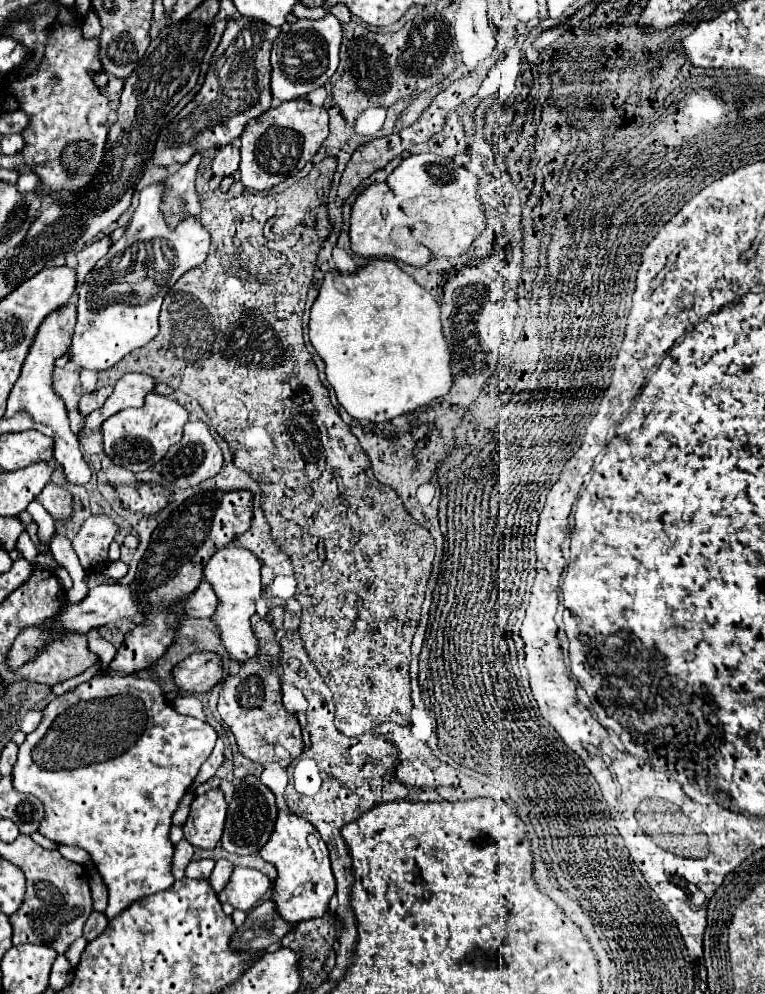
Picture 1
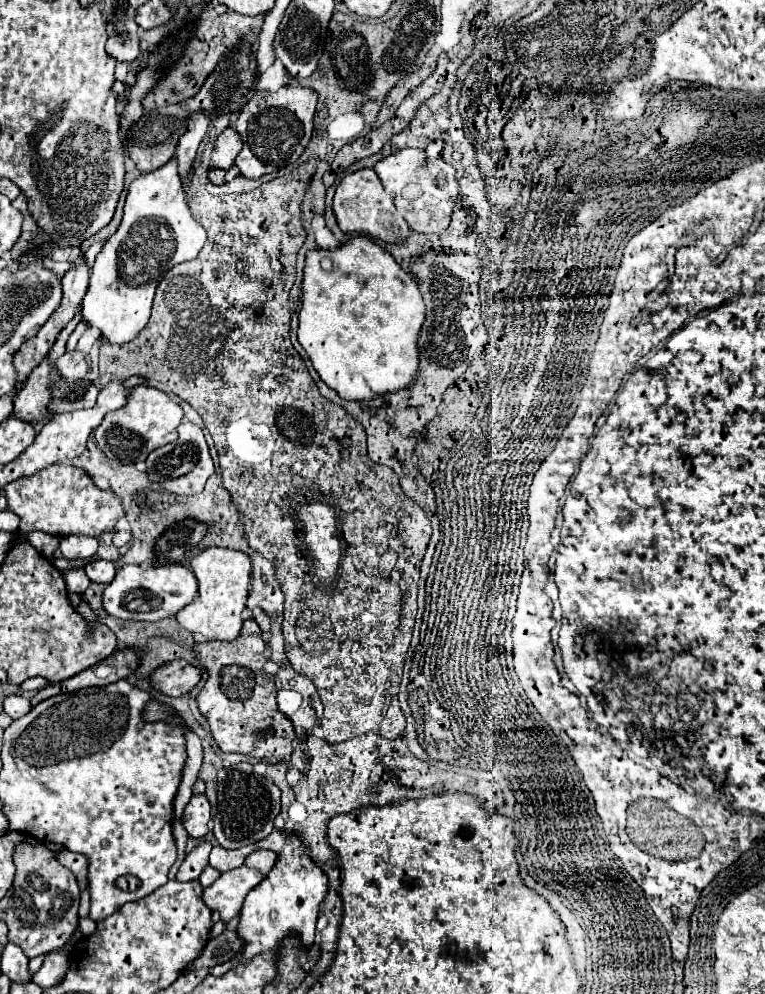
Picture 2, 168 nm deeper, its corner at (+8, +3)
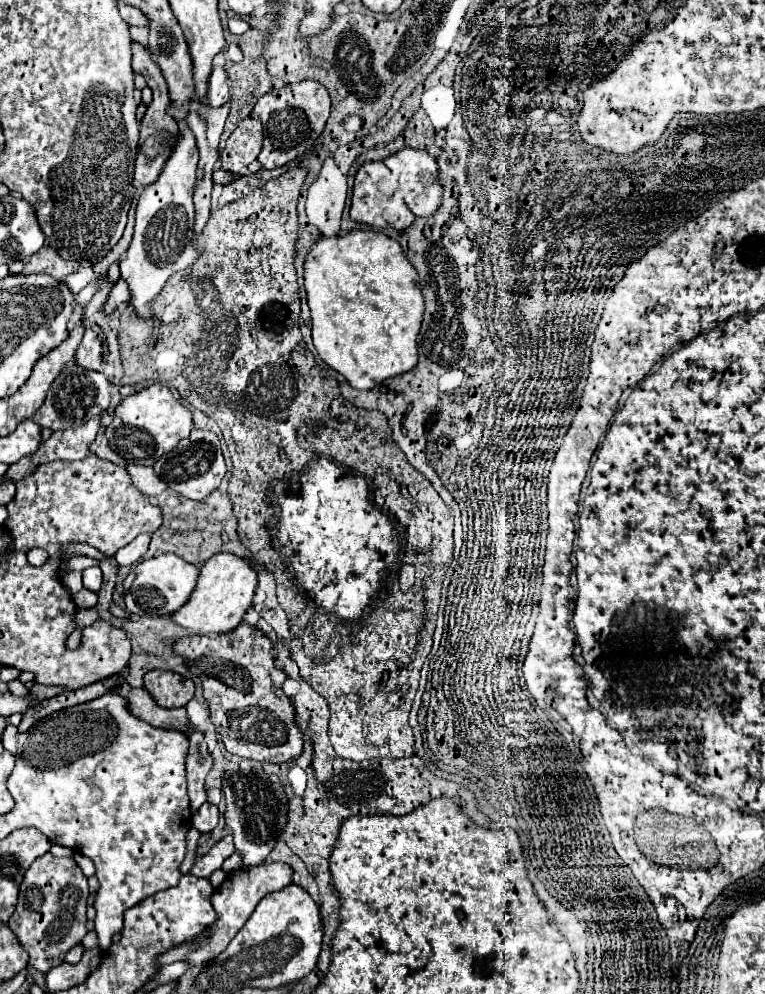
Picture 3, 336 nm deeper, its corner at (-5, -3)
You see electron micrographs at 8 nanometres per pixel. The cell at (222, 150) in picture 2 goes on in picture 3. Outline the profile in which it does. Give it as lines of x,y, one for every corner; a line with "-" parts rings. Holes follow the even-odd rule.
248,115
246,119
242,119
234,133
228,137
226,147
222,149
222,169
238,175
258,157
262,139
264,133
260,119
256,119
256,115

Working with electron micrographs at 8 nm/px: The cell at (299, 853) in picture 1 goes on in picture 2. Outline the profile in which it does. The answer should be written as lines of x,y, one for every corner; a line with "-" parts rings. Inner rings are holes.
273,829
269,837
259,841
259,845
249,845
251,853
255,849
271,849
277,853
277,863
275,869
245,897
243,909
241,909
241,921
239,921
239,937
245,939
245,949
225,965
213,967
213,975
227,973
233,969
237,963
245,963
251,957
255,957
261,951
277,951
279,941
291,933
297,933
303,947
309,947
315,939
315,921
317,921
317,911
323,899
327,897
327,875
315,865
311,857
311,849
307,849
305,841
297,833
287,833

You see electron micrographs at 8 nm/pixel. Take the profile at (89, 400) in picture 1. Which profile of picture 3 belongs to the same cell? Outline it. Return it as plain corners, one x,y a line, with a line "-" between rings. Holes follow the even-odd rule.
68,361
68,365
64,365
64,371
60,371
56,381
50,385
44,405
32,415
32,421
52,431
82,427
88,419
108,409
108,405
110,405
110,383
106,375
102,375
100,371
88,371
84,367
78,367
76,361

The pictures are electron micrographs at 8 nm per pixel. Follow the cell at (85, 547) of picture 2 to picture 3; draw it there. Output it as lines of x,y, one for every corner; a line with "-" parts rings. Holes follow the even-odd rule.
74,555
66,563
68,571
84,571
86,567
92,567
92,565
98,565
98,561
90,559
90,557
82,557
82,555

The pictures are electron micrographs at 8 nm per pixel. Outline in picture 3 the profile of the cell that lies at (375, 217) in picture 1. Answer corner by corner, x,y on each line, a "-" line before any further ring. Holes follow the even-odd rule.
368,161
364,163
354,177
354,189
352,189
352,207
350,207
350,217
356,223
370,225
370,227
394,227
398,231
410,227
414,223
412,211
408,211
404,199
396,191
388,191
386,187
398,187
396,177
388,171
388,167
382,161

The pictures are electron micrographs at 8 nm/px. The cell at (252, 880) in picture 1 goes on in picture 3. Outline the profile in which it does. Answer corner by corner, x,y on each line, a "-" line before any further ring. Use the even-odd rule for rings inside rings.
264,861
264,863
256,865
256,867
244,867
244,869
228,873
226,879
222,881
222,885
216,887
216,891
210,897
210,901
214,905
214,911
218,913
216,923
210,927
210,931
212,931
210,943
198,943
196,939
190,939
188,943
192,943
194,949
188,951
186,963
190,967
196,967
196,965
202,965
202,963
214,959
216,955
220,955
228,947
232,937
248,921
248,917
252,915
252,911
256,909
260,899
264,895
268,895
268,893
274,893
274,891
280,891
280,889
288,887
292,883
292,873
294,871
292,871
292,867
288,867
288,863
268,863
268,861

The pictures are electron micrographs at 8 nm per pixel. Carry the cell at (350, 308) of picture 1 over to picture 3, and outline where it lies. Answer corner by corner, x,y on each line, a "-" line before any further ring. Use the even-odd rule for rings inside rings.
354,229
336,237
320,235
304,261
304,289
312,315
314,347
322,361
342,373
352,387
372,389
418,363
416,337
422,325
424,299
416,269
404,257
398,241
374,229

